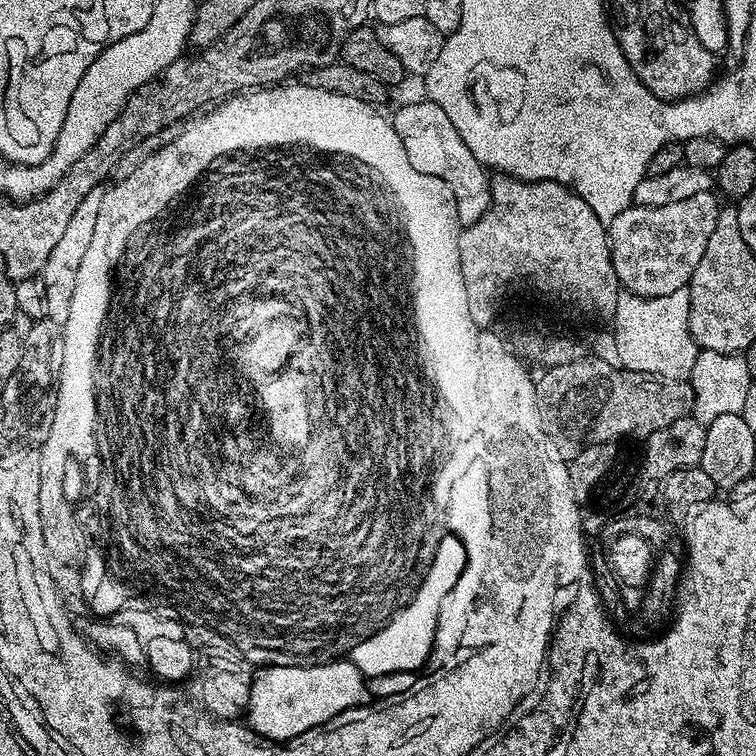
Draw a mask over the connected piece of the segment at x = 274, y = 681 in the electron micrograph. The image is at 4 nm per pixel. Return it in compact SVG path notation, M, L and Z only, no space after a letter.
M339 660L316 662L314 666L285 664L259 669L253 675L246 709L248 726L268 740L283 742L363 703L368 694L363 671L351 660Z

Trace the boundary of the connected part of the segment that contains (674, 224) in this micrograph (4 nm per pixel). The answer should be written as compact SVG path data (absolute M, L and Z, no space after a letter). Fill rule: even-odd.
M715 191L699 192L694 194L694 198L667 206L633 206L607 221L608 253L621 289L633 296L661 296L687 288L688 279L694 274L694 266L698 266L702 253L706 251L706 242L710 242L710 234L714 230L714 222L718 222L721 207Z

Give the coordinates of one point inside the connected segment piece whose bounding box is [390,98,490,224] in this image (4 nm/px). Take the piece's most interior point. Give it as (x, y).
(434, 147)

